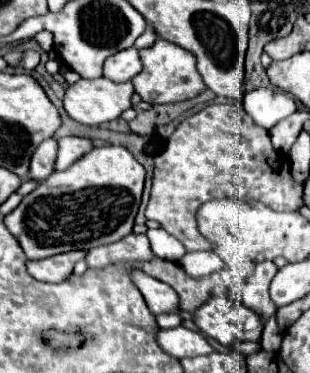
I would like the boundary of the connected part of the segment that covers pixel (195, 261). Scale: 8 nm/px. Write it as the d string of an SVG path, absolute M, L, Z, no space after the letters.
M199 251L199 253L187 253L179 265L183 267L183 271L193 277L193 279L201 279L211 275L213 271L217 271L221 267L221 257L213 251Z

